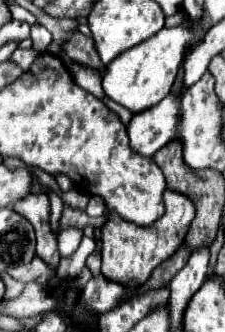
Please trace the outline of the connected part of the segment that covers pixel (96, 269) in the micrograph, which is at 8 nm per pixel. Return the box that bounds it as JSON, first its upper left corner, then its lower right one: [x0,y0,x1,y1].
[86,248,101,277]

